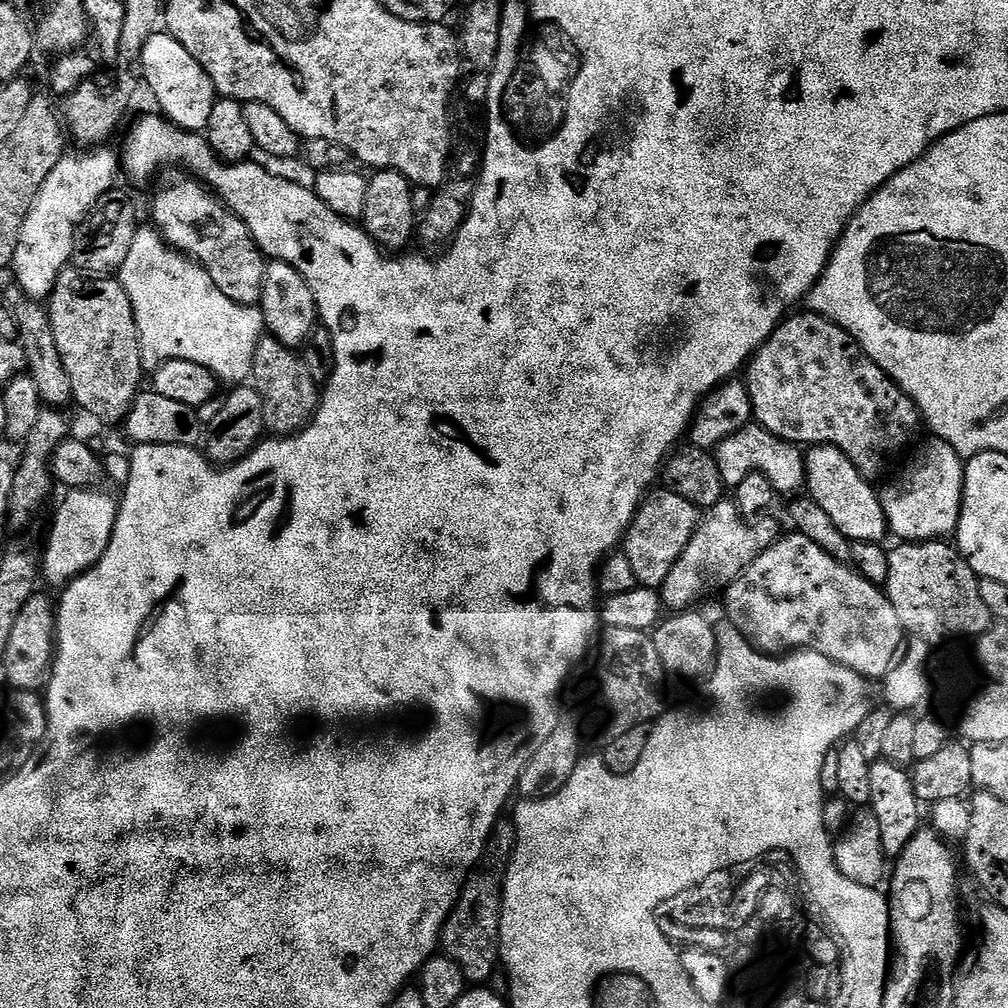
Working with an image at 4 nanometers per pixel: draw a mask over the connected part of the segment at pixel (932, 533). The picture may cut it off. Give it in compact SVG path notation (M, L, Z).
M944 440L929 441L909 462L908 469L880 496L888 531L900 542L943 541L955 533L960 521L965 461Z

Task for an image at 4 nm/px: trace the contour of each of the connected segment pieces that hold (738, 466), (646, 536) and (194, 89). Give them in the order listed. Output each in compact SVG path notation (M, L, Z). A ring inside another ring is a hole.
M755 422L747 424L738 434L734 434L734 438L728 438L726 442L718 445L714 455L718 462L718 470L729 489L735 490L743 480L757 474L763 476L781 497L795 497L799 493L796 491L805 487L805 453L797 445L787 444Z
M667 490L661 496L652 494L645 499L636 514L628 534L622 541L622 554L630 562L634 570L637 585L642 588L663 589L668 575L678 568L682 554L696 534L702 523L701 509L695 508L686 498L678 498L678 494Z
M154 32L143 47L140 63L145 87L148 86L165 119L185 132L207 131L218 93L194 56L167 32Z

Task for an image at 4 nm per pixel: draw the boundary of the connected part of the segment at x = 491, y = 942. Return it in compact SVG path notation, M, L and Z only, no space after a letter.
M511 819L496 821L496 829L480 861L472 867L472 873L464 882L464 888L456 900L450 918L444 923L442 948L446 955L464 971L465 981L480 986L497 975L500 959L500 911L504 901L504 883L510 866L510 858L516 849L516 826Z

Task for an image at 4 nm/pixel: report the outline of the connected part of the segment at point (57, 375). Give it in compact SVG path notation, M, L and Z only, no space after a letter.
M19 286L7 289L6 295L14 314L19 346L26 354L27 375L32 377L34 386L38 386L38 394L47 407L67 409L67 404L73 403L70 374L66 374L66 366L62 366L62 354L58 354L58 342L54 342L54 326L48 316L47 307L41 301L32 300Z

